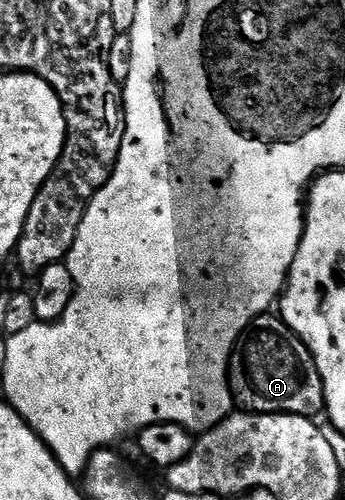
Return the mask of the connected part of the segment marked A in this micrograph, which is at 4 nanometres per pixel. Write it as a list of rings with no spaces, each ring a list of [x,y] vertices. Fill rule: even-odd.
[[[276,315],[254,318],[240,334],[228,361],[228,386],[232,389],[235,404],[249,413],[289,413],[316,419],[319,413],[321,416],[325,412],[324,384],[312,353],[293,329]]]

